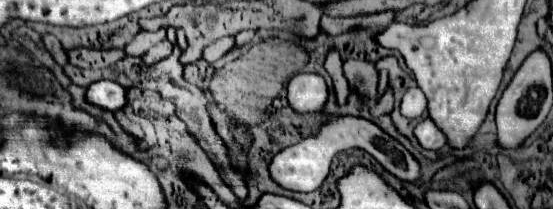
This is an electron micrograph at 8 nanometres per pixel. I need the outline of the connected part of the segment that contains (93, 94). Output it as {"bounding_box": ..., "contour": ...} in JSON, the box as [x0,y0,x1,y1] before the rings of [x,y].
{"bounding_box":[86,81,126,111],"contour":[[[96,81],[86,93],[90,103],[96,103],[108,111],[118,111],[126,105],[126,89],[114,81]]]}

